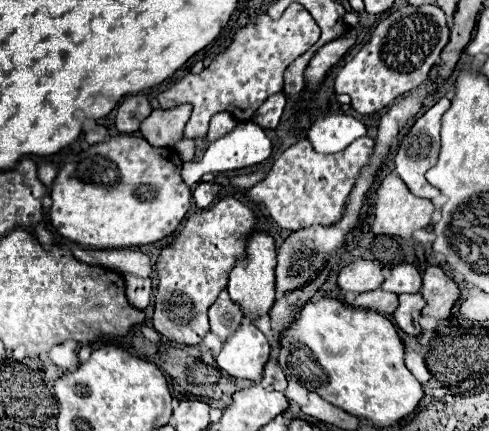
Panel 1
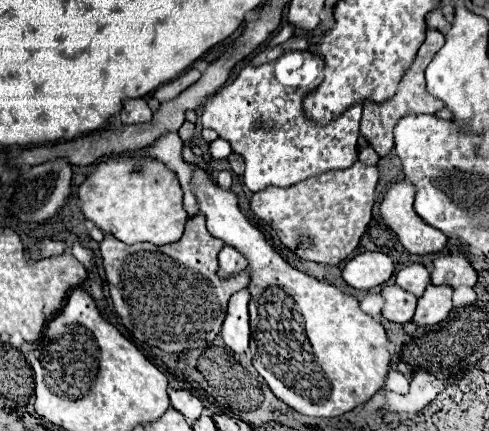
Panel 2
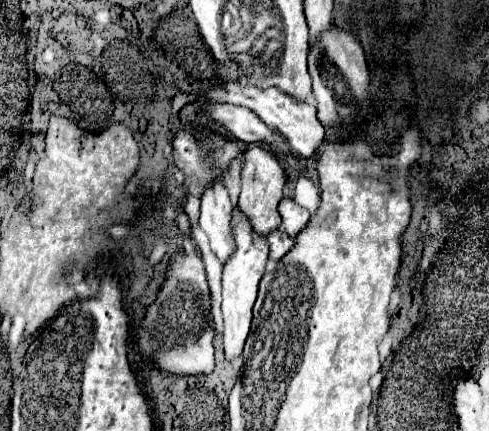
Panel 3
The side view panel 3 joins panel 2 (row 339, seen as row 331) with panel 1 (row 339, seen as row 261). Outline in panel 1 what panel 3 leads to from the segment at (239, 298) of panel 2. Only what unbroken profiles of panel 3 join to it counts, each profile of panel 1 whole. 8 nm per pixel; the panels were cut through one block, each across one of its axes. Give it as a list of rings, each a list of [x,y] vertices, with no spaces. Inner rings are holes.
[[[244,322],[232,338],[224,342],[218,354],[218,366],[234,376],[256,382],[264,374],[264,364],[270,356],[270,344],[266,336],[250,322]]]

